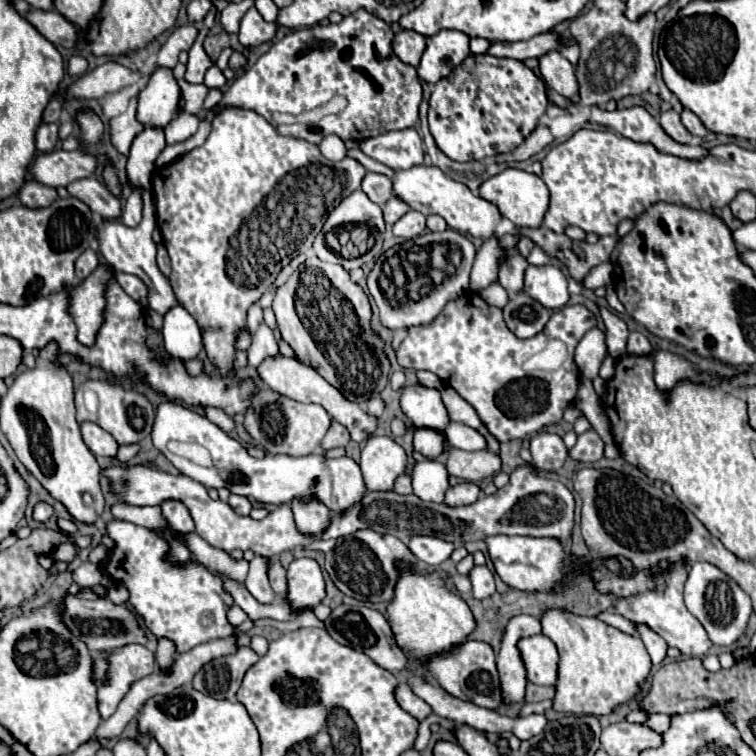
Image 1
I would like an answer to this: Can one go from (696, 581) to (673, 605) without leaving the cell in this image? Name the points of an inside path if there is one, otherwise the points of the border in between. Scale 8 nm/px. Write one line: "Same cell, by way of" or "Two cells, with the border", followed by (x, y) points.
Two cells, with the border (687, 569), (688, 575), (684, 586), (685, 605), (697, 617), (701, 625), (705, 627), (705, 631), (709, 634), (709, 639), (714, 643), (714, 647)

